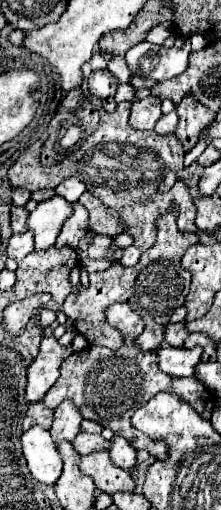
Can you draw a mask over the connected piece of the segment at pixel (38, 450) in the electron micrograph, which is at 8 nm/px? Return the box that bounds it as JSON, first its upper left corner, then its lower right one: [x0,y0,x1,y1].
[22,425,62,485]

